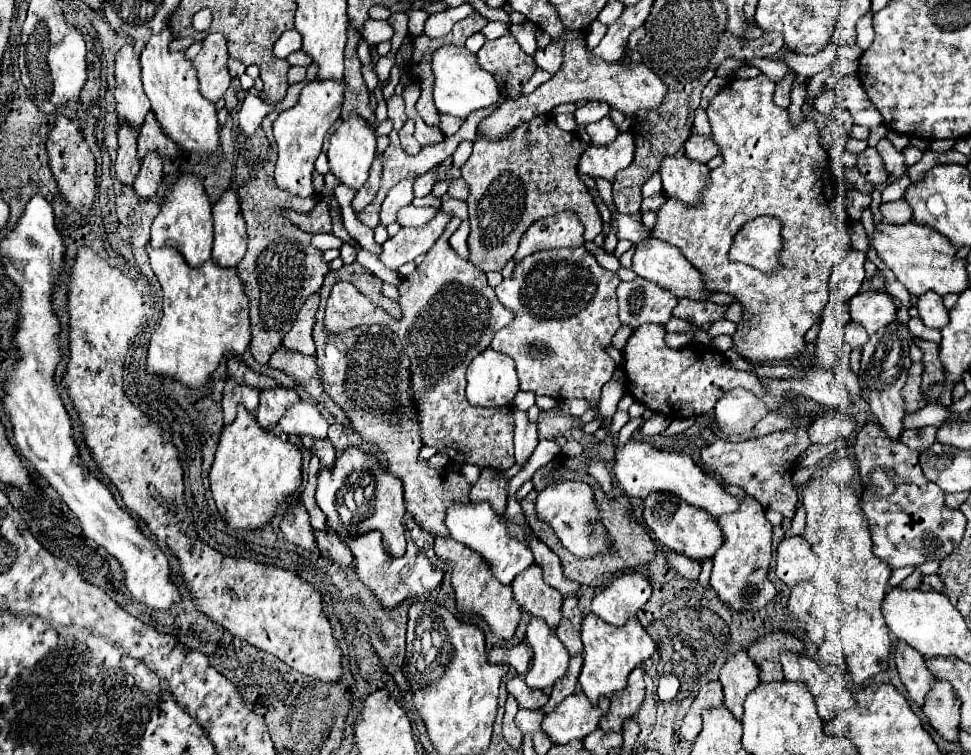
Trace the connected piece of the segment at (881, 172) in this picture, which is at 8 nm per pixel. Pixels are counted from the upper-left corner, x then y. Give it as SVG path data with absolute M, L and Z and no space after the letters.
M866 147L862 153L858 153L856 167L862 173L862 177L866 181L870 181L872 185L880 185L880 183L888 181L886 165L884 165L880 153L876 151L876 147Z

